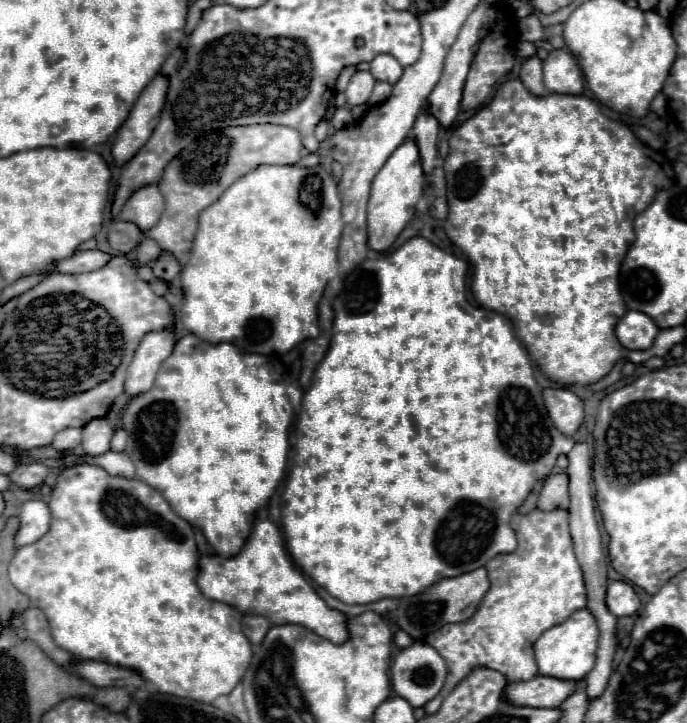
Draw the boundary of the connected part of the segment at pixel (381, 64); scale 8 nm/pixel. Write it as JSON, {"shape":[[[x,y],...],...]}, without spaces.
{"shape":[[[378,55],[372,63],[370,63],[370,73],[378,79],[378,81],[386,81],[386,83],[396,83],[402,77],[402,65],[392,57],[392,55]]]}

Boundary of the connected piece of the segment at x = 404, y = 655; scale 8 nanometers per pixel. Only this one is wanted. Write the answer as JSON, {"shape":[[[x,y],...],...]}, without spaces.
{"shape":[[[416,641],[410,647],[402,649],[396,655],[392,669],[390,669],[390,679],[392,679],[392,687],[396,695],[404,697],[412,707],[424,707],[430,699],[434,699],[440,693],[446,675],[448,675],[448,667],[444,659],[436,653],[436,649],[432,649],[424,641]]]}

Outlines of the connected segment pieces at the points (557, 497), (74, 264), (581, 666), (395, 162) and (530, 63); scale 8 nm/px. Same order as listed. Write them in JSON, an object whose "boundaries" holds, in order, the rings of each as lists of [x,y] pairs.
{"boundaries":[[[[556,473],[546,477],[544,487],[538,495],[538,509],[552,511],[552,509],[566,509],[568,507],[568,475]]],[[[78,251],[70,259],[56,263],[56,271],[60,271],[60,273],[96,271],[96,269],[102,269],[110,259],[112,259],[112,255],[104,253],[104,251]]],[[[580,609],[572,613],[564,623],[554,625],[552,629],[544,631],[536,643],[534,643],[534,653],[536,653],[536,665],[538,665],[538,675],[546,677],[556,677],[556,679],[584,679],[596,659],[596,649],[598,649],[598,627],[596,619],[588,609]]],[[[406,139],[384,163],[372,181],[372,193],[368,201],[368,245],[374,251],[386,251],[406,227],[414,215],[414,205],[422,197],[426,185],[426,175],[420,163],[420,151],[414,139]]],[[[530,57],[524,61],[520,69],[520,81],[532,95],[548,93],[548,89],[542,83],[542,61],[538,57]]]]}

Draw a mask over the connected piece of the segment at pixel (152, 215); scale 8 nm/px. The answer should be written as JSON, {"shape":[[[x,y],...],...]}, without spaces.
{"shape":[[[154,183],[154,185],[144,185],[144,187],[136,189],[128,197],[128,201],[124,203],[124,207],[120,211],[120,219],[132,221],[142,231],[146,231],[152,225],[156,225],[162,211],[164,211],[164,197],[162,197],[158,185]]]}

